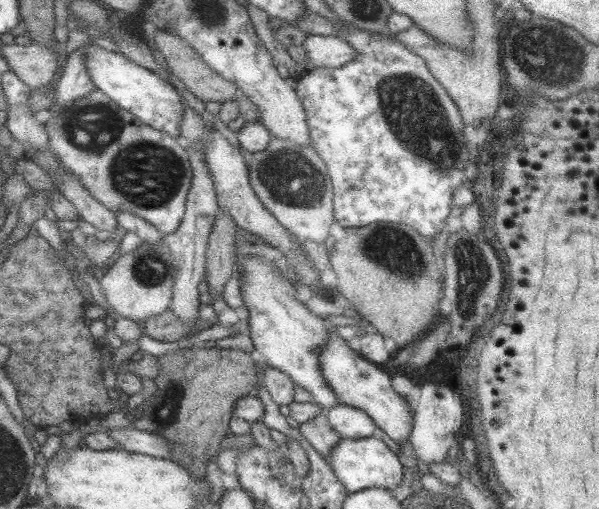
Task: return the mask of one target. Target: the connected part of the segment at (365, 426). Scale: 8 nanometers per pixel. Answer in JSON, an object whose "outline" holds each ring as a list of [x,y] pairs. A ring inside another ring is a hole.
{"outline":[[[344,404],[332,406],[326,410],[325,416],[328,425],[342,438],[360,439],[371,436],[372,431],[377,428],[364,411]]]}

